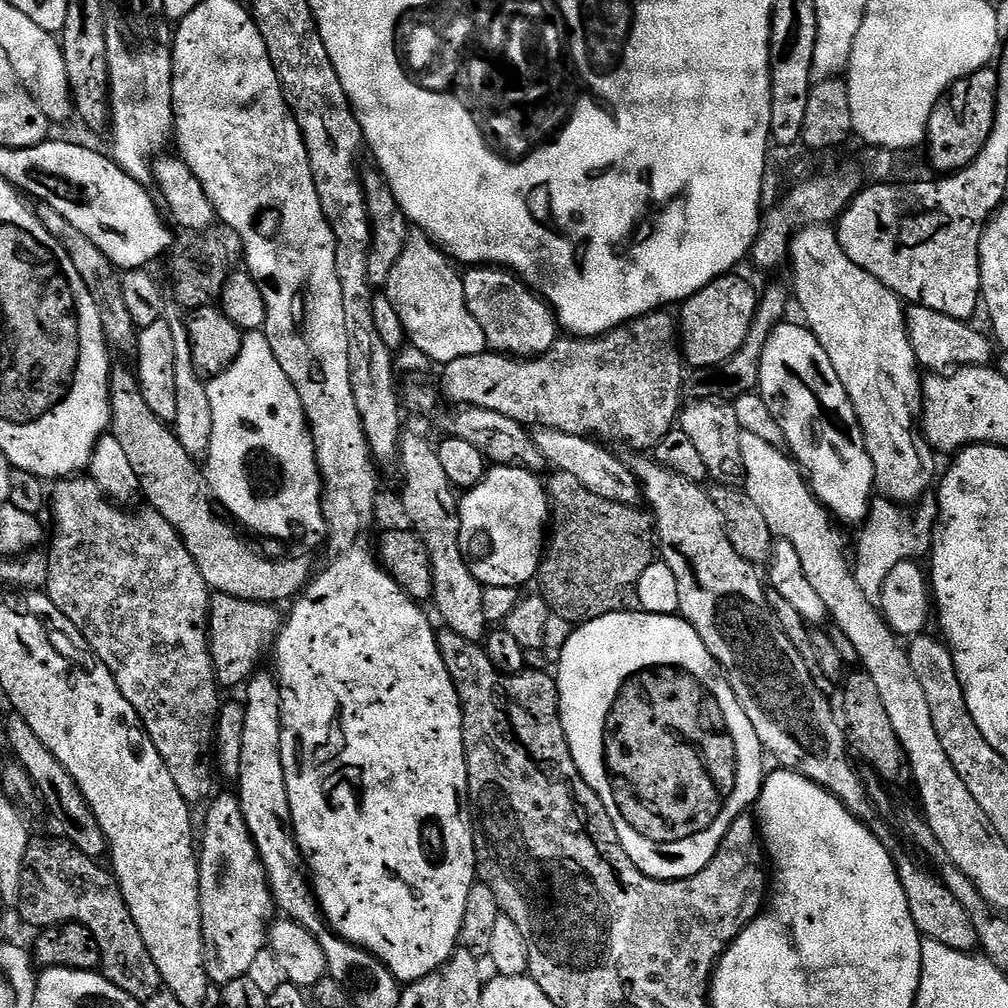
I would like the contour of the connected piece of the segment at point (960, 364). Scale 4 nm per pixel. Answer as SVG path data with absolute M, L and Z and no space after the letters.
M925 304L911 305L911 307L907 309L906 319L908 321L908 337L914 346L916 362L920 365L921 369L927 370L932 374L944 374L949 370L955 370L957 368L978 368L993 363L993 341L991 339L988 341L978 329L971 328L973 326L971 323L963 320L955 320L946 314L942 314L938 310L930 310Z

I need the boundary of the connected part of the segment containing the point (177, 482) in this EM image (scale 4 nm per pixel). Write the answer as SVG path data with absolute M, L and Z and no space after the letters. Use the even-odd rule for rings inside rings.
M131 367L112 369L112 422L110 425L110 435L118 438L118 443L122 445L124 453L130 461L134 474L138 474L140 483L140 496L145 500L147 507L153 508L182 538L186 550L190 550L190 558L194 558L194 566L202 573L202 578L206 578L209 589L213 593L221 592L230 594L230 598L242 598L246 602L258 602L259 604L270 604L273 606L283 605L283 600L287 602L295 601L296 597L304 590L304 585L308 583L313 575L314 567L304 556L292 556L289 560L271 560L268 556L263 556L252 544L247 544L234 529L231 523L223 524L216 517L217 509L214 507L213 497L205 473L200 468L197 461L178 442L175 431L162 419L150 406L146 406L146 398L142 398L140 384L136 380L135 371Z

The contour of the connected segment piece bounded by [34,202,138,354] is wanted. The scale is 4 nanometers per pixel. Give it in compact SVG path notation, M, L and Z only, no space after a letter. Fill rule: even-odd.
M40 202L35 205L34 211L42 224L50 230L50 234L58 238L62 250L70 254L70 262L74 262L78 274L82 274L82 282L86 282L90 294L94 294L94 302L98 302L98 310L102 314L104 336L108 339L109 345L117 353L118 351L135 353L138 327L130 316L129 307L126 306L122 276L116 265L110 262L110 258L106 258L106 254L102 254L102 250L98 250L98 246L94 246L94 242L90 242L90 238L86 238L86 234L82 234L82 230L78 230L69 220L62 218L62 214L54 210L54 206Z

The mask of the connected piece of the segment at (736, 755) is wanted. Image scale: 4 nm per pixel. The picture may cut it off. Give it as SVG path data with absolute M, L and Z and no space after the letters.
M643 610L628 611L611 612L569 631L572 633L560 652L560 676L558 675L562 730L582 778L590 786L590 790L598 794L602 806L606 806L606 814L610 814L610 822L614 822L614 830L630 862L634 862L638 870L655 880L688 880L712 861L730 826L759 801L760 788L766 779L762 772L764 748L760 745L758 734L754 734L754 726L750 726L750 718L746 718L742 706L738 706L738 698L734 698L734 690L724 669L712 657L710 650L706 650L702 638L698 638L687 620L679 615L659 616Z

